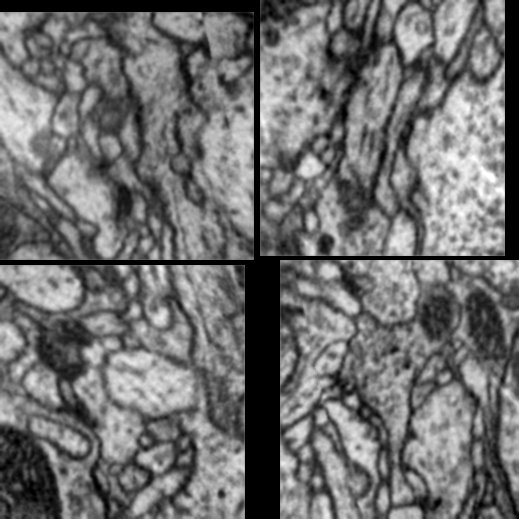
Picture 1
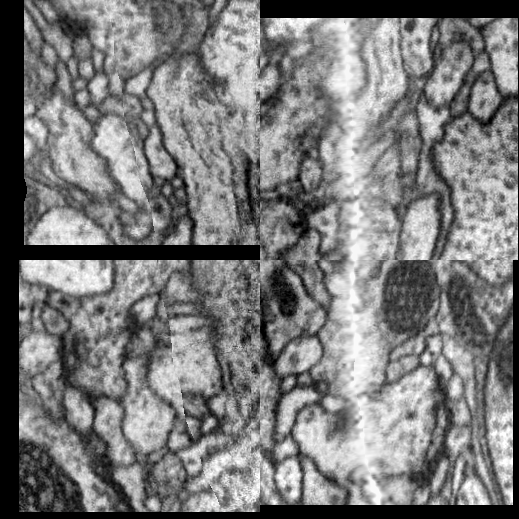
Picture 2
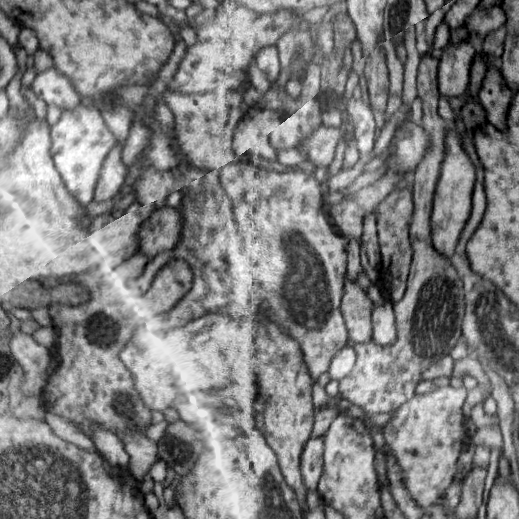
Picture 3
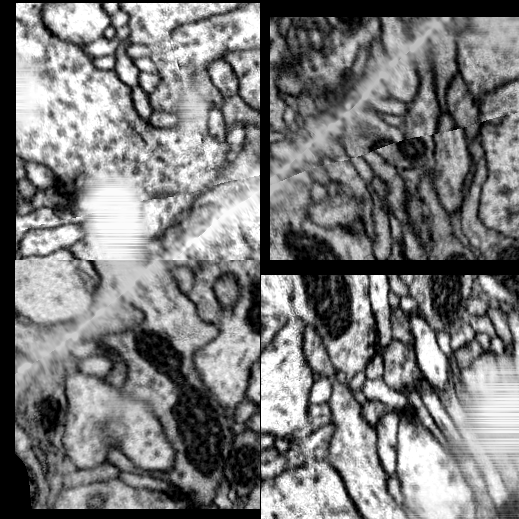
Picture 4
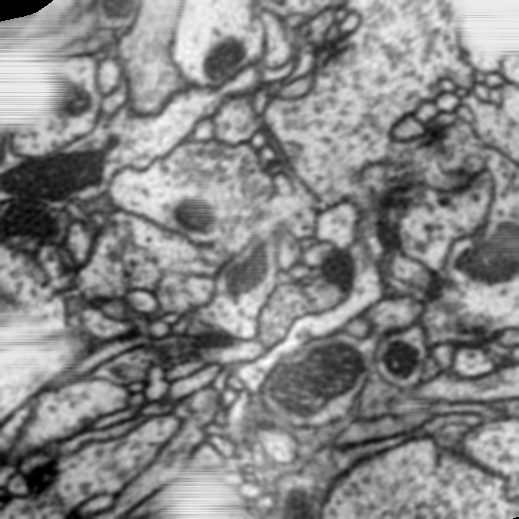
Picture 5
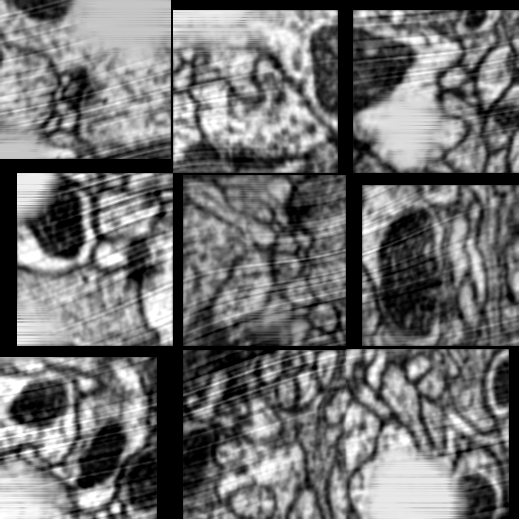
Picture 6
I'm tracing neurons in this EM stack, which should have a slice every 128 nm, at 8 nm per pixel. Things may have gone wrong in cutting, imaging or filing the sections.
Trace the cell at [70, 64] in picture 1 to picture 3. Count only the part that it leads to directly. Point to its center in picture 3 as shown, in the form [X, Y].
[54, 90]

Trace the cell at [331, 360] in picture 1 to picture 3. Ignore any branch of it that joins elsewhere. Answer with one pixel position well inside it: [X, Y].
[343, 363]

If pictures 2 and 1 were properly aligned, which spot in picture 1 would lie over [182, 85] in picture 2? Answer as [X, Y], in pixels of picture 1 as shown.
[158, 126]

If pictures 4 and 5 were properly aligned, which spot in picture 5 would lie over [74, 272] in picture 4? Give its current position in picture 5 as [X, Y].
[221, 55]

